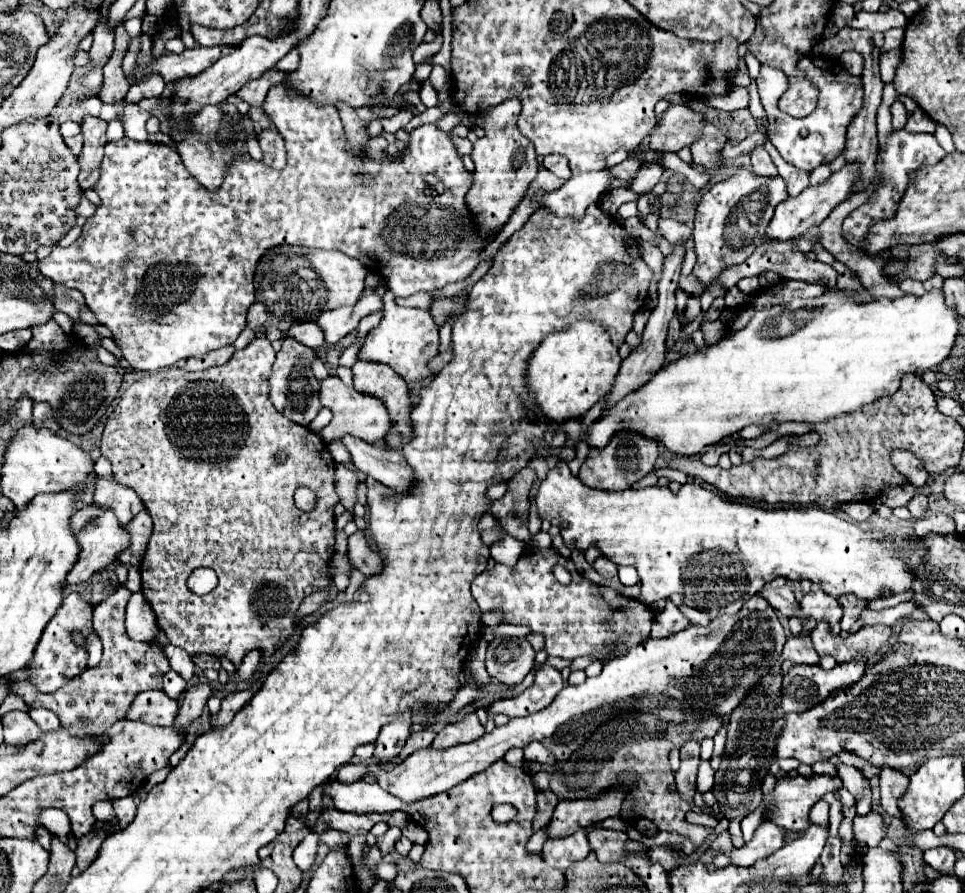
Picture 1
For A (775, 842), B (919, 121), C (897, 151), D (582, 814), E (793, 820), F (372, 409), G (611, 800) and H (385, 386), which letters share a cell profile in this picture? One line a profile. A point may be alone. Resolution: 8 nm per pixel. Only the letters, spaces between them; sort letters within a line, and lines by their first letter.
A
B
C
D G
E
F
H

